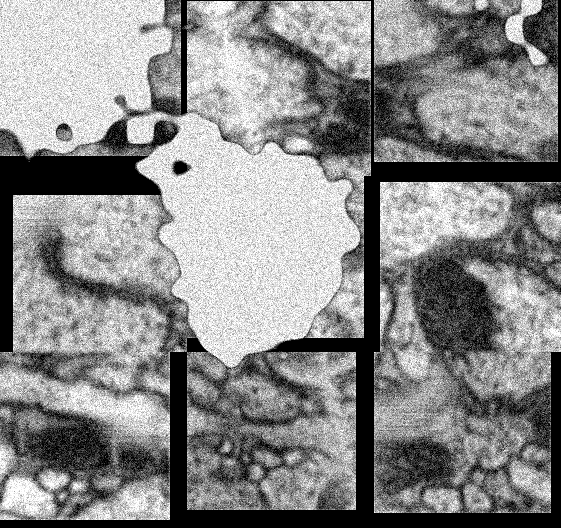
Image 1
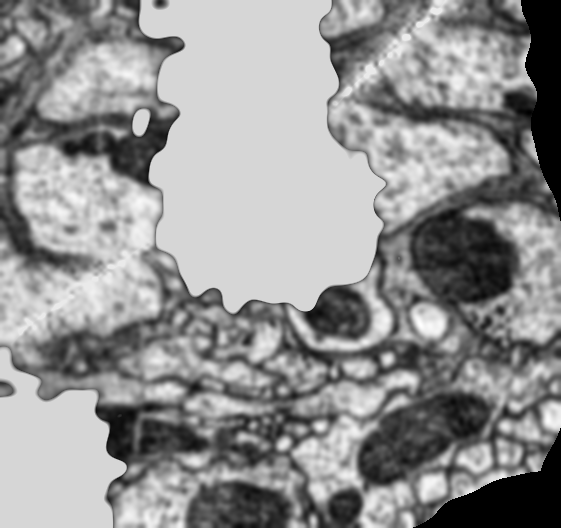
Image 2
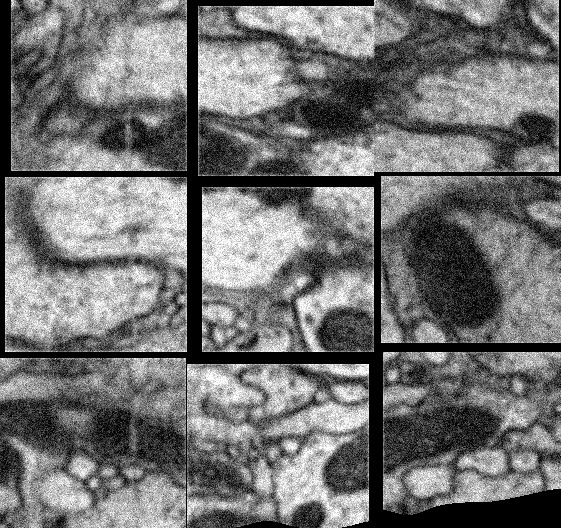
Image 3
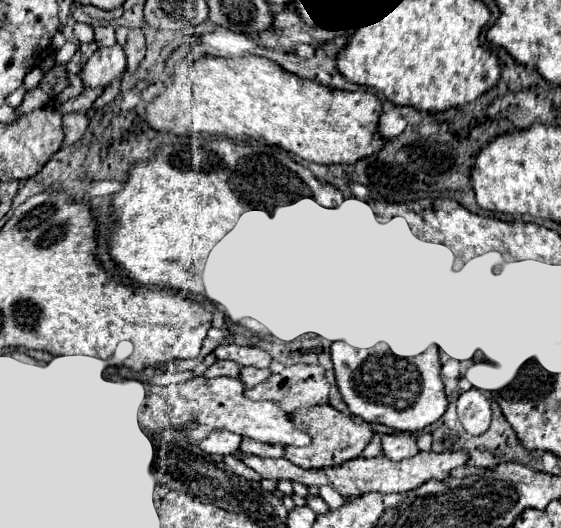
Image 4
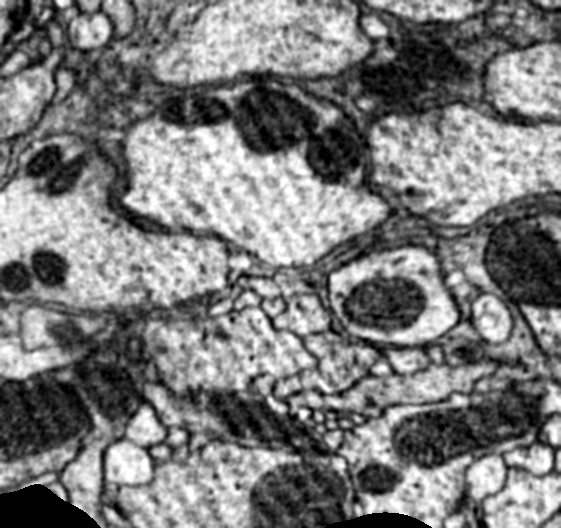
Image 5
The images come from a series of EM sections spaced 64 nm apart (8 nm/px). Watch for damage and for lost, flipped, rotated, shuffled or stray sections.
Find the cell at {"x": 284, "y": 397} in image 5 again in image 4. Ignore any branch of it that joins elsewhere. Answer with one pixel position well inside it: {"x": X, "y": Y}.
{"x": 251, "y": 448}

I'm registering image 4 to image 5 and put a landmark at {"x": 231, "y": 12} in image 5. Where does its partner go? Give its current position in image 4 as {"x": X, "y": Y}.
{"x": 237, "y": 74}

